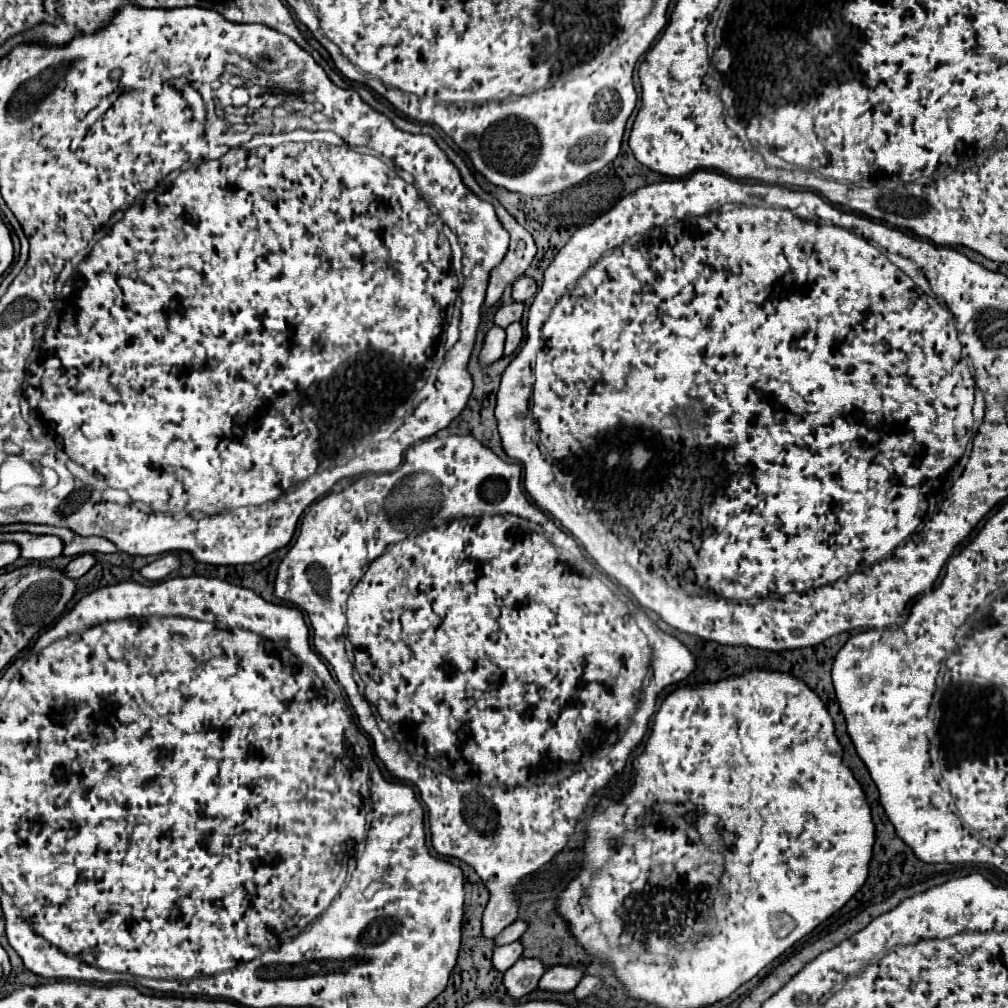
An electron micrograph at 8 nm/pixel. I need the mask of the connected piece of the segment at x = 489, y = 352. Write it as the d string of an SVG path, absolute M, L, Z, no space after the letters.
M492 326L484 338L484 346L480 350L480 360L482 364L490 364L502 358L502 342L506 338L504 328L500 326Z

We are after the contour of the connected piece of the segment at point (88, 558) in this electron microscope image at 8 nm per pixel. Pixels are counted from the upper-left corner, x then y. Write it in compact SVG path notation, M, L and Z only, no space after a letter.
M82 554L82 556L74 558L74 560L64 568L64 574L66 574L66 576L72 576L72 578L80 578L80 576L84 576L94 564L96 564L96 556L94 556L94 554Z

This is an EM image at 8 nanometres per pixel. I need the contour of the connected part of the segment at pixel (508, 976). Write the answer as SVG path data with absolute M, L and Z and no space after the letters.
M520 958L504 972L504 986L512 998L522 998L538 986L538 980L544 972L546 968L540 958Z

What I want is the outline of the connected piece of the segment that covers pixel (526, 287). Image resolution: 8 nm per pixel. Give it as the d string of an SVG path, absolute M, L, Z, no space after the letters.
M520 276L512 286L512 298L514 302L526 302L536 292L536 282L530 276Z

